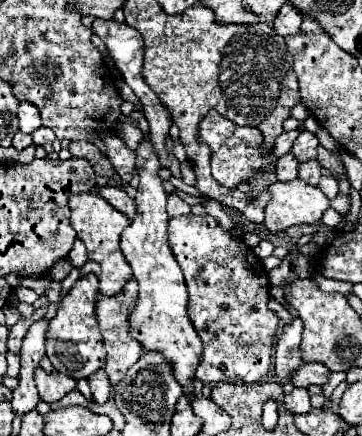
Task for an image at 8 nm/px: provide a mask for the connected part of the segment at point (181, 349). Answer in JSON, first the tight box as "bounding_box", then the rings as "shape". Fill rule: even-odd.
{"bounding_box":[121,140,201,398],"shape":[[[143,140],[137,150],[137,164],[139,172],[139,188],[135,196],[137,214],[135,220],[123,230],[121,234],[121,250],[125,260],[129,262],[133,270],[133,278],[139,284],[139,294],[133,310],[129,310],[129,322],[131,322],[131,338],[141,342],[145,352],[159,352],[163,354],[171,370],[175,374],[175,380],[183,386],[183,394],[191,398],[193,394],[193,380],[195,370],[201,362],[201,342],[199,336],[187,318],[187,286],[183,280],[183,272],[179,270],[179,264],[175,262],[175,256],[167,244],[167,194],[163,190],[163,180],[159,178],[159,160],[153,152],[153,146],[149,140]]]}

